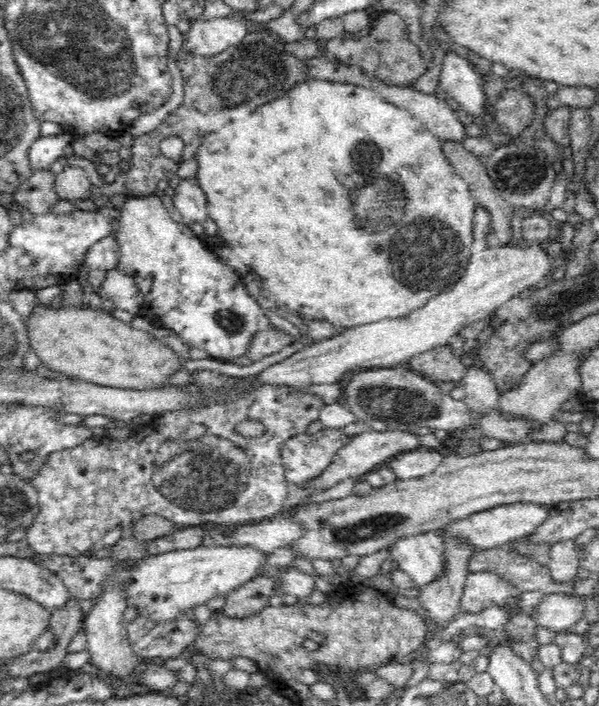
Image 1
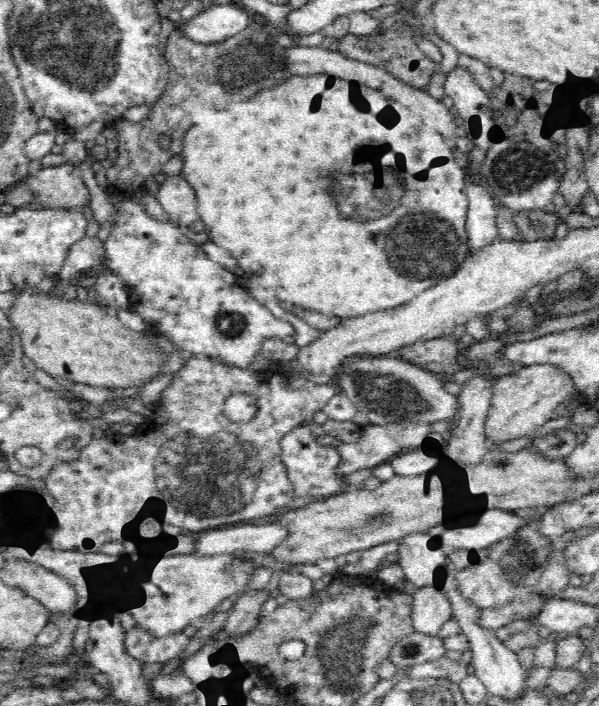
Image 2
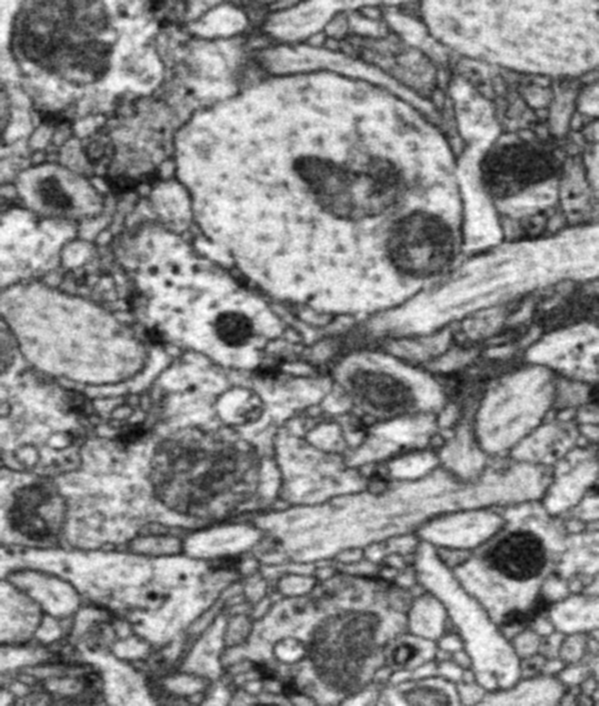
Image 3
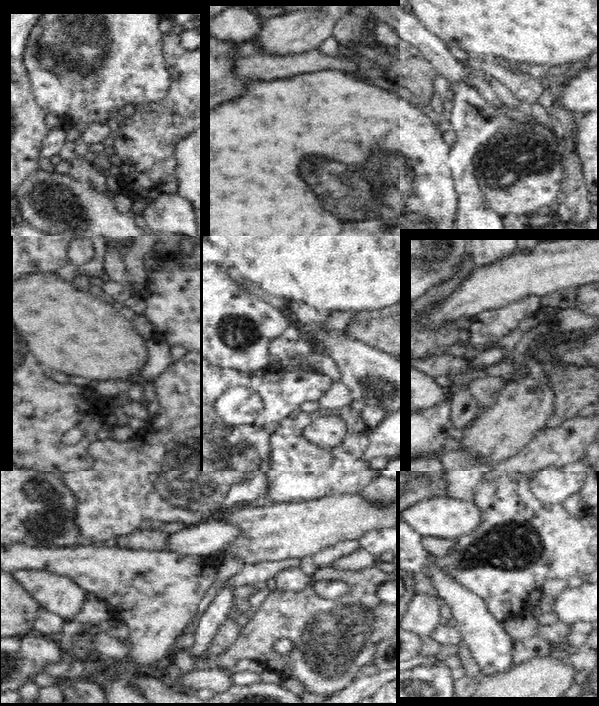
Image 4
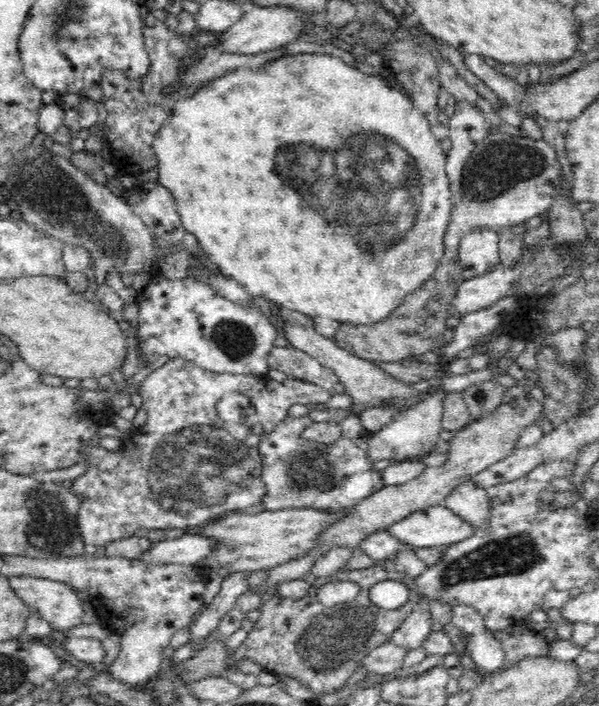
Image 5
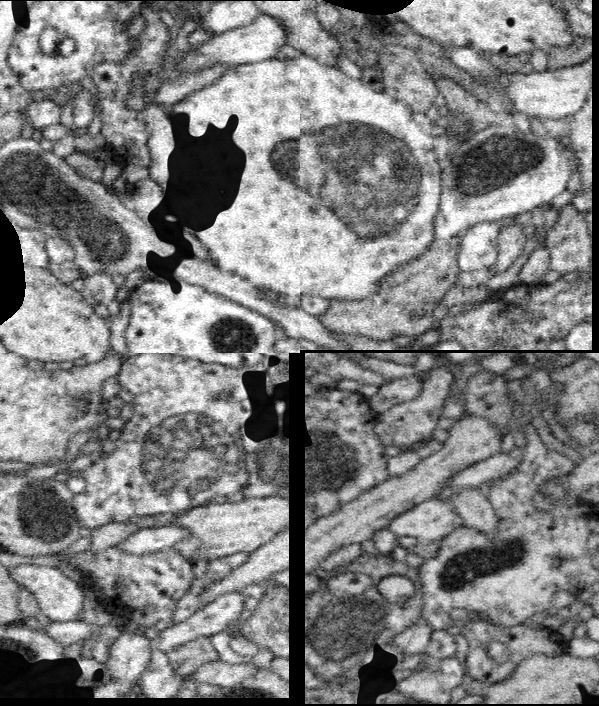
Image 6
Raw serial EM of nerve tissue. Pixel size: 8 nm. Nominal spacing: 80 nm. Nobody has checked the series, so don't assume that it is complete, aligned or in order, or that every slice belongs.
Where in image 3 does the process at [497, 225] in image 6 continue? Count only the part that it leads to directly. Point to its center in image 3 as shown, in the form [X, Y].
[477, 126]

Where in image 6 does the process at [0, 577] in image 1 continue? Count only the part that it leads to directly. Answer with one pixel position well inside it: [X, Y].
[61, 599]

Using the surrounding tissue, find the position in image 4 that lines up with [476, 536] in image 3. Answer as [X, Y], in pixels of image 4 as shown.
[474, 527]

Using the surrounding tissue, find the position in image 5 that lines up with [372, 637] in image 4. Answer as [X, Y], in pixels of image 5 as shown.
[371, 640]

